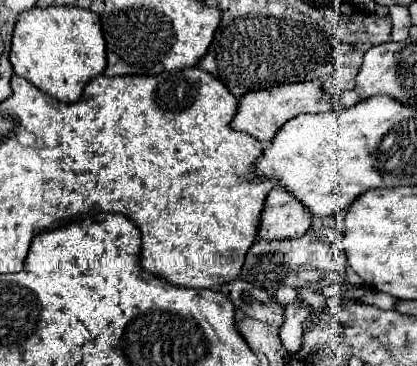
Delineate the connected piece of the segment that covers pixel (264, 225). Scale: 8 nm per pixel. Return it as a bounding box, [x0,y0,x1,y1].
[256,187,310,239]

